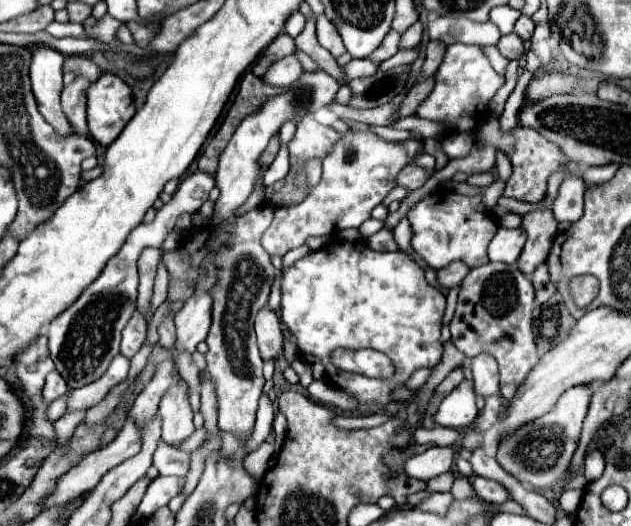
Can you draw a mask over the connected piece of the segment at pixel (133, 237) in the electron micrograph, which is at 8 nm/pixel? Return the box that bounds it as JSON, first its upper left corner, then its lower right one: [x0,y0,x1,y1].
[49,170,215,390]

